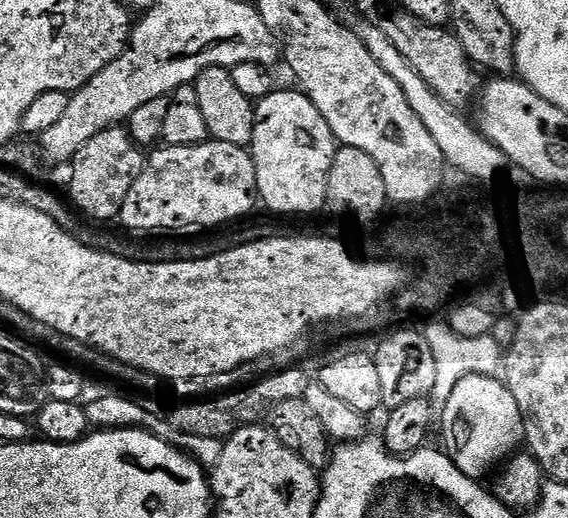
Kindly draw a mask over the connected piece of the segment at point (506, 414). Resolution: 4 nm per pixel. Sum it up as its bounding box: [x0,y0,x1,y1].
[443,375,525,479]

